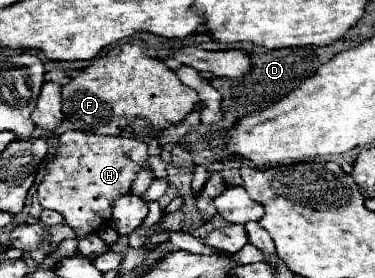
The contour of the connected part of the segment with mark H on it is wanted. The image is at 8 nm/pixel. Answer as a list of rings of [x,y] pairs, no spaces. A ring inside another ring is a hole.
[[[77,130],[63,132],[59,146],[69,148],[57,148],[55,158],[47,162],[47,174],[37,188],[39,204],[59,212],[77,236],[87,236],[111,220],[111,200],[127,194],[141,166],[149,166],[148,147],[139,140],[83,134]],[[97,144],[107,144],[107,148],[97,152]]]

